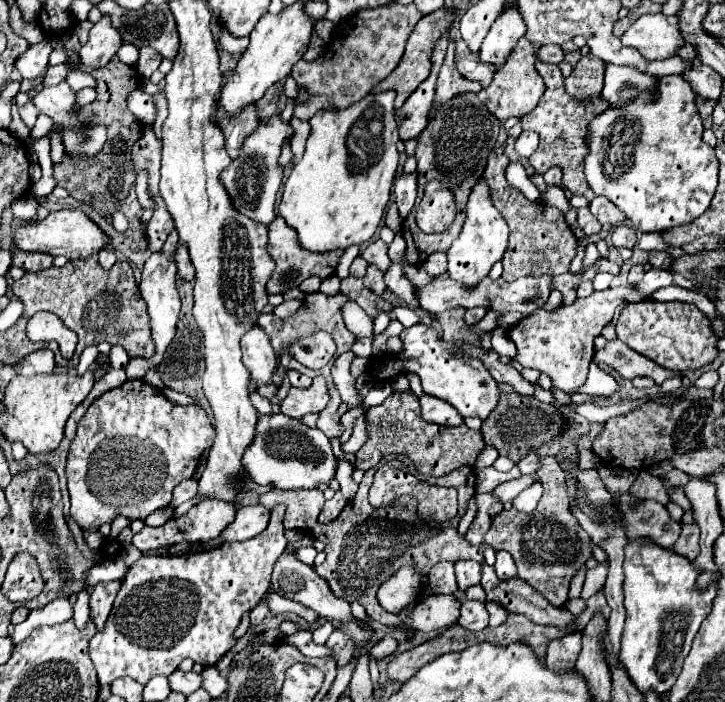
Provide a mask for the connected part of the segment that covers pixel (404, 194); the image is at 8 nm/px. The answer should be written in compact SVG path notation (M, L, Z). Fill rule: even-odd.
M416 173L398 177L396 185L394 185L394 195L396 195L396 205L398 205L400 221L404 221L410 215L412 207L414 207L414 199L416 199Z

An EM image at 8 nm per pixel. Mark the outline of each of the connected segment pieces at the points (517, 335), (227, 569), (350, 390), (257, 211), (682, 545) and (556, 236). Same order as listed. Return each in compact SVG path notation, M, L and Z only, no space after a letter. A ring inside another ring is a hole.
M650 269L646 271L644 279L636 285L620 285L608 287L606 291L596 291L594 295L586 299L576 299L568 307L560 307L554 311L538 309L532 313L532 317L524 319L522 323L514 325L508 331L508 337L516 343L518 355L516 361L522 367L544 371L552 377L552 383L560 391L574 391L584 385L588 377L588 367L594 357L594 339L600 335L602 327L612 319L614 309L621 304L646 301L652 297L652 293L661 287L674 284L670 280L670 274L662 269Z
M276 505L272 509L272 519L268 529L254 539L240 543L224 543L218 549L188 553L178 557L148 557L142 555L122 579L122 587L116 595L112 613L106 621L104 631L98 631L90 639L90 659L96 667L100 685L110 685L118 677L132 677L140 685L146 685L154 675L170 675L178 669L184 659L192 659L202 667L212 667L236 643L232 633L240 625L246 611L254 609L260 597L270 587L270 573L276 559L286 547L284 537L284 513L286 505Z
M351 351L342 354L336 359L331 375L341 399L350 409L363 406L363 399L359 397L355 384L356 379L350 373L350 365L355 358Z
M278 113L260 119L256 131L250 133L250 135L244 139L244 143L242 143L242 147L240 147L240 155L220 173L220 183L222 183L224 189L228 191L234 207L236 207L240 213L248 215L250 219L254 219L254 221L258 221L258 223L268 225L268 223L274 221L274 201L276 201L278 187L280 187L280 183L282 183L282 167L280 167L280 163L278 163L278 157L280 157L282 145L290 143L292 135L294 135L294 129L292 129L286 121L282 121L282 117L280 117ZM246 163L248 163L248 167L250 167L250 163L252 163L252 173L256 171L256 173L258 173L258 179L260 179L260 183L258 183L258 199L254 201L256 207L242 207L244 197L242 197L242 191L240 191L240 187L238 187L238 177L244 175Z
M682 525L682 533L678 537L678 541L674 543L672 551L678 553L678 555L684 555L686 559L694 561L700 547L698 547L698 537L700 537L700 531L694 529L692 525Z
M492 153L488 157L488 165L484 171L484 181L490 187L490 199L492 205L500 211L504 221L510 227L510 243L504 253L504 281L514 281L516 277L524 275L562 275L568 271L570 261L576 257L578 241L564 221L564 213L556 207L550 207L546 203L532 203L528 201L520 189L512 187L506 181L506 165L510 159L500 153Z

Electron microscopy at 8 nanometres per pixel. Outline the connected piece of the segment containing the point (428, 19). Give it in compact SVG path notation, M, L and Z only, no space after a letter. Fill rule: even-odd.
M440 9L440 11L434 11L434 13L428 13L424 15L418 25L414 27L412 35L408 37L408 43L406 43L406 51L404 51L404 57L402 61L398 63L398 67L384 79L380 81L370 93L382 93L382 91L396 91L396 99L394 99L394 109L400 109L402 103L410 97L410 93L428 77L430 73L430 55L432 55L432 49L434 49L434 43L438 41L438 37L454 23L456 19L456 13L454 11L446 11L446 9Z

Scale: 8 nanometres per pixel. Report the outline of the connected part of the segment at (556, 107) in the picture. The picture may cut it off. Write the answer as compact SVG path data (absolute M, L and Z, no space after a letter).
M542 63L542 73L540 75L546 83L546 91L544 91L540 103L536 105L536 109L520 119L522 129L532 129L540 135L540 145L532 153L530 165L540 175L546 173L546 169L558 165L562 169L562 185L566 189L570 189L572 193L584 195L588 201L592 201L596 195L592 193L592 189L590 189L590 185L586 183L586 177L584 177L584 157L588 155L586 135L588 135L590 121L596 115L604 113L608 109L608 105L604 105L604 101L600 101L600 97L592 97L592 101L588 101L588 105L576 105L576 101L572 101L564 93L564 77L562 77L562 73L556 65Z

